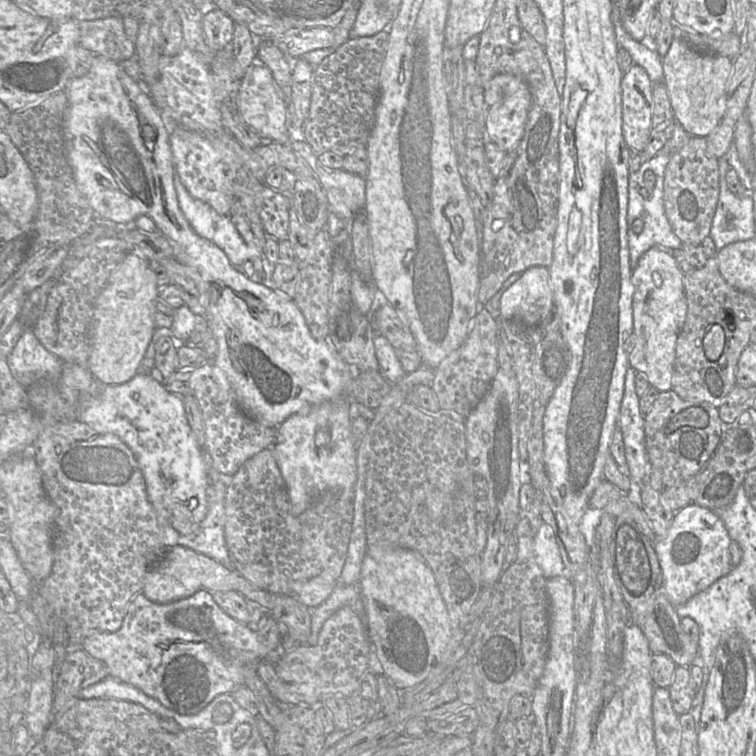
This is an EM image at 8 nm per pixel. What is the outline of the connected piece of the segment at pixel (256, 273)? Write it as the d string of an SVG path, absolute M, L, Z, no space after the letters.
M178 175L174 176L174 186L177 194L178 204L185 218L189 222L192 229L201 237L210 240L221 248L227 255L228 259L234 266L242 266L243 272L249 278L255 281L261 281L266 286L272 286L271 267L264 259L264 251L251 249L245 243L238 230L236 229L229 215L221 215L217 213L209 204L192 197L187 189L181 183Z

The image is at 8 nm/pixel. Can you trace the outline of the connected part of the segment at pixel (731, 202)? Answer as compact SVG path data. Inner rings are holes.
M719 158L718 162L720 192L715 215L709 232L709 237L713 240L717 251L734 242L746 241L755 238L752 190L746 189L745 193L740 197L734 195L729 190L726 182L726 173L731 166L723 158Z

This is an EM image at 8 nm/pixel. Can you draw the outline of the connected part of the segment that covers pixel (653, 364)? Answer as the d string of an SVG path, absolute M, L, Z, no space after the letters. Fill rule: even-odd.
M652 247L641 255L633 268L633 334L629 365L647 377L657 390L672 390L672 375L678 334L687 315L687 299L683 286L684 273L670 249Z

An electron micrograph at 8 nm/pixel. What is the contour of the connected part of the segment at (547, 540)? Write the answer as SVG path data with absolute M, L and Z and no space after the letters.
M542 522L533 537L536 562L546 580L562 575L565 568L555 534L550 525Z

